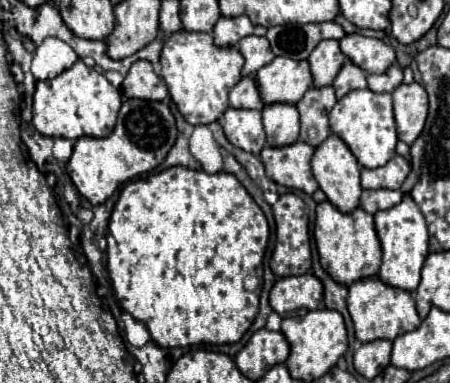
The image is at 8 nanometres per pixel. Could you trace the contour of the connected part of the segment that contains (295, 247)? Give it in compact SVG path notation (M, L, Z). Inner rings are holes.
M285 193L273 205L273 215L277 223L277 243L271 255L271 271L279 277L287 275L303 275L311 269L311 243L309 243L309 229L307 229L307 215L305 203L295 193ZM307 229L307 237L305 237Z

